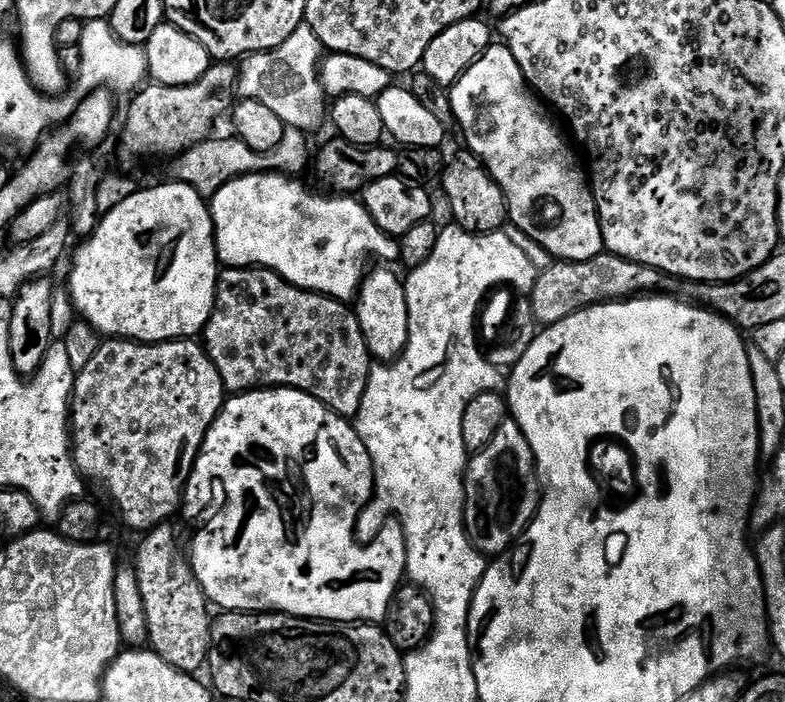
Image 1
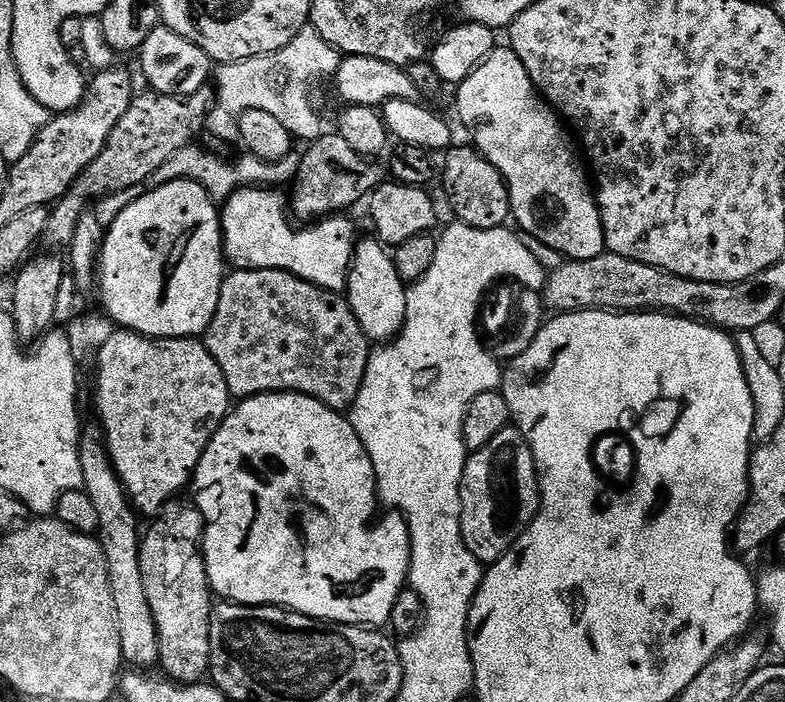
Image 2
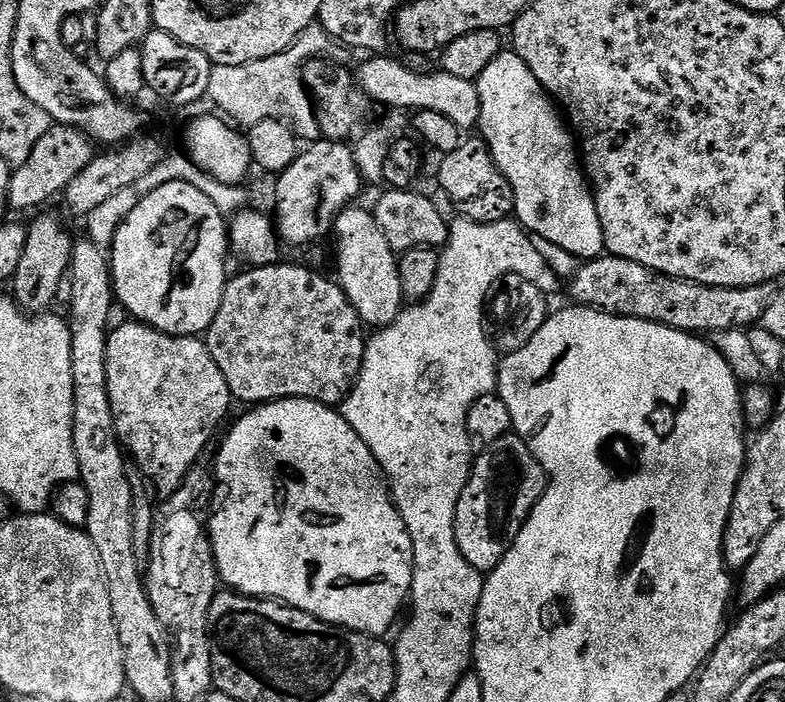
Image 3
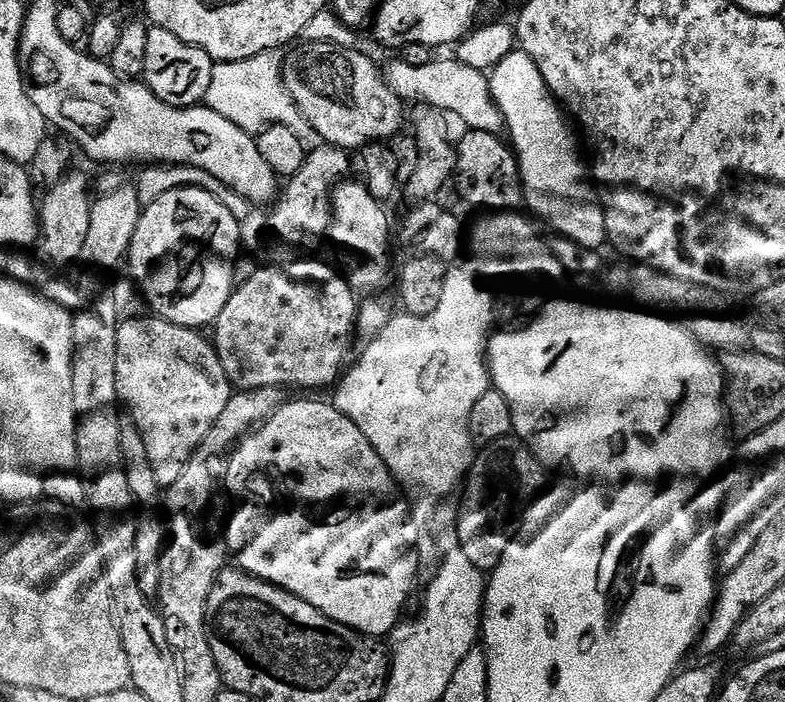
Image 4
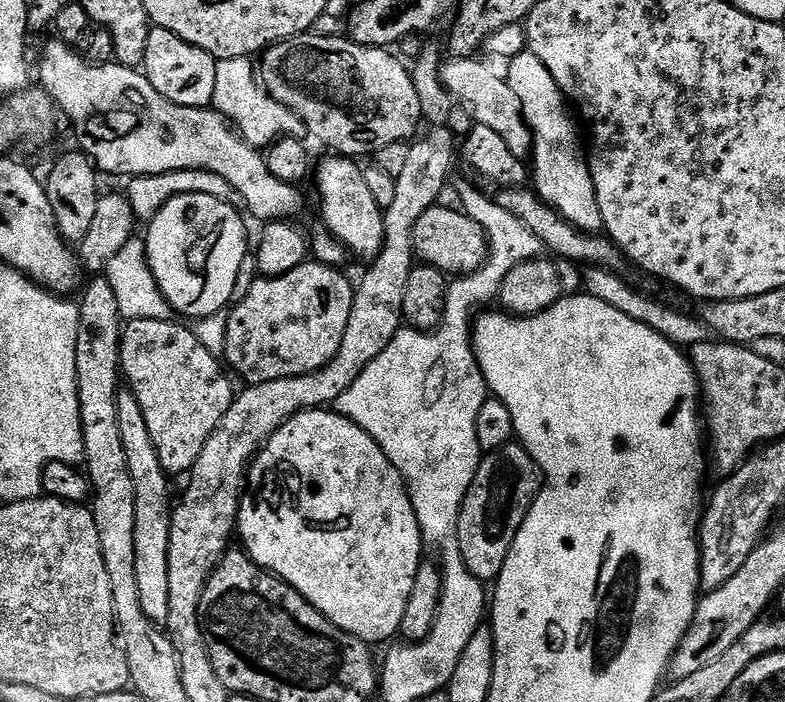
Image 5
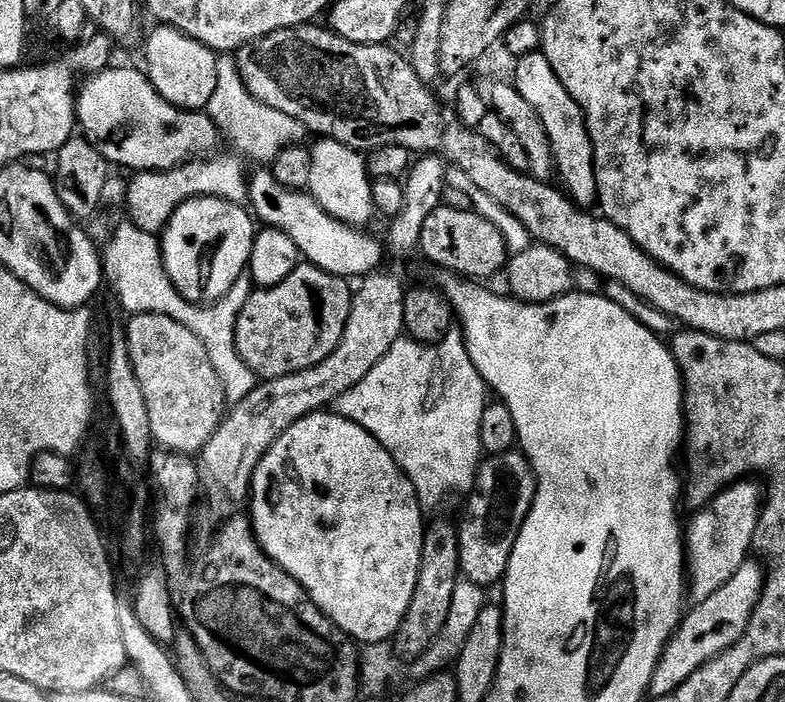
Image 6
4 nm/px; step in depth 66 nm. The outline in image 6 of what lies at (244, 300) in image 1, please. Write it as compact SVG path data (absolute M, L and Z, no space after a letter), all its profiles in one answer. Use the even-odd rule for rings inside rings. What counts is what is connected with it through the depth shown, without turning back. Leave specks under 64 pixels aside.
M310 263L300 267L273 288L256 288L242 306L236 323L236 352L261 381L298 374L318 366L342 342L346 318L350 318L353 289L343 276L326 274Z

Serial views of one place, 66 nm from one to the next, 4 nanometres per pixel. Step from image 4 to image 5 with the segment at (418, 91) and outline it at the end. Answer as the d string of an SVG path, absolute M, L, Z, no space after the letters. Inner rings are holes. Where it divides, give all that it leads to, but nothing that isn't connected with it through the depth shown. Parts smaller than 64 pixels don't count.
M452 58L441 67L440 78L444 89L453 101L462 103L463 111L472 117L476 124L490 126L494 134L502 137L502 142L510 146L510 150L522 162L527 161L532 146L532 133L528 131L528 123L524 120L522 108L514 90L510 90L507 79L500 76L487 64L487 59L481 58Z

